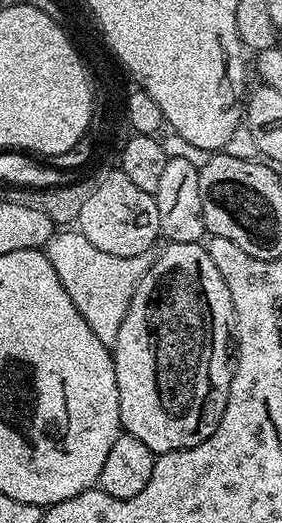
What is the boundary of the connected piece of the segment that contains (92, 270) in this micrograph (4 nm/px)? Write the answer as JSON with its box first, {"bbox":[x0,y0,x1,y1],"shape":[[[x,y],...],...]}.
{"bbox":[44,229,151,345],"shape":[[[77,229],[59,230],[50,238],[44,250],[68,297],[72,297],[78,312],[84,317],[84,321],[88,321],[92,333],[96,333],[102,343],[113,345],[138,282],[150,268],[151,256],[144,254],[136,257],[112,257],[112,253],[104,253],[104,249],[96,249],[96,245],[92,245],[92,241],[88,241]]]}

